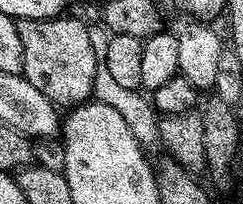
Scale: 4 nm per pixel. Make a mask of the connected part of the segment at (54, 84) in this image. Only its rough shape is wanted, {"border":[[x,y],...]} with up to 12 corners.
{"border":[[18,21],[23,78],[63,109],[94,96],[88,24]]}

